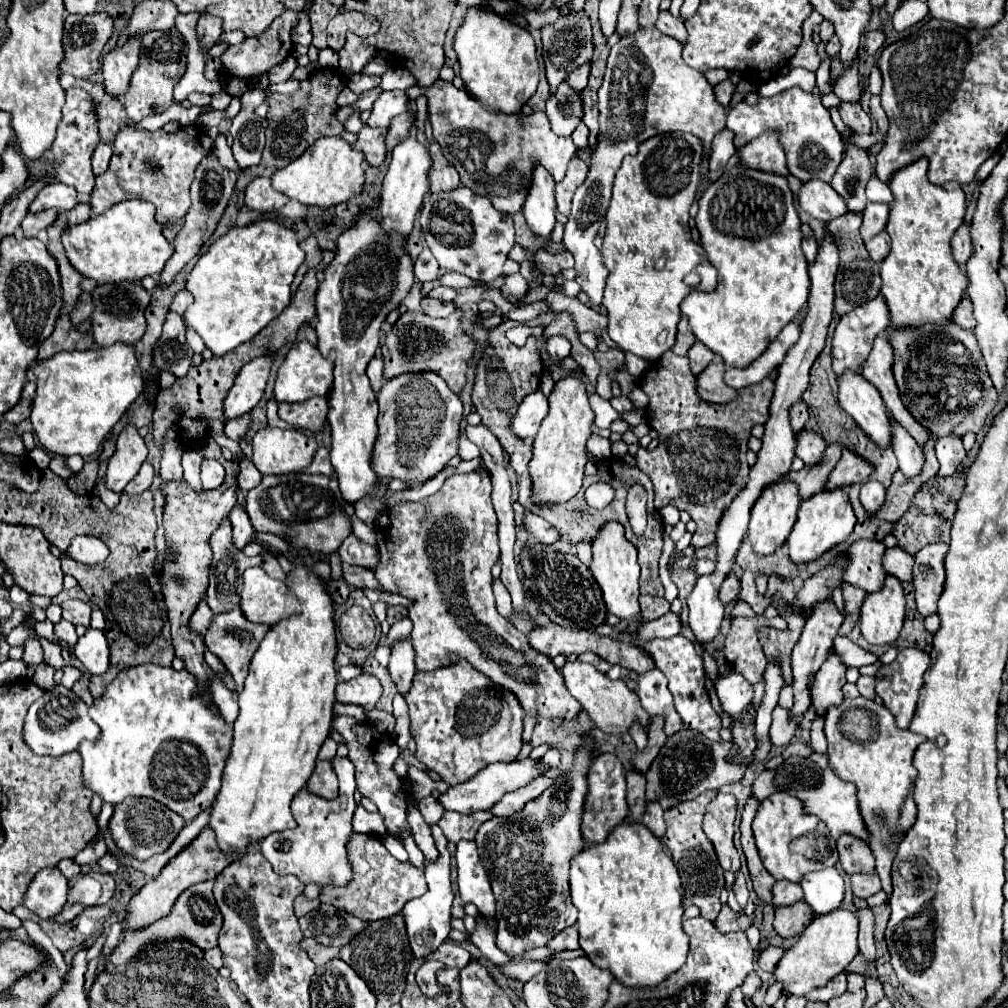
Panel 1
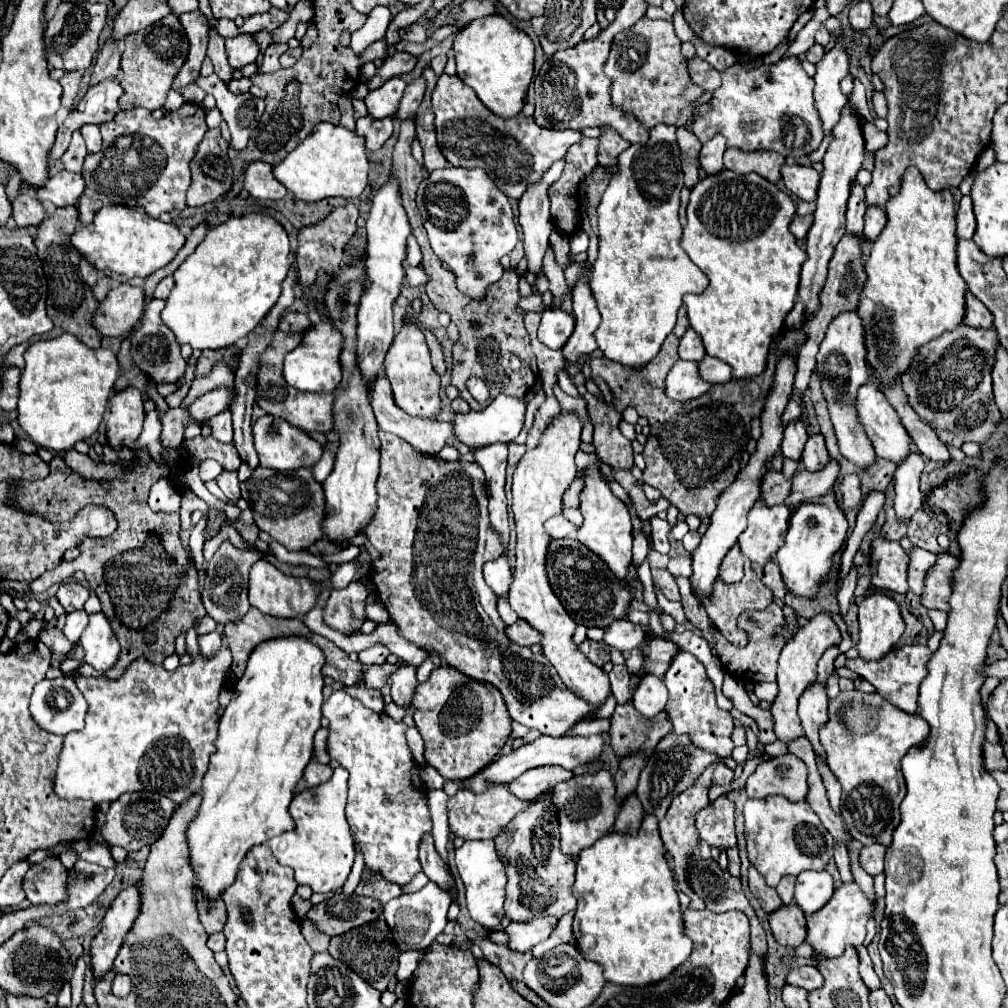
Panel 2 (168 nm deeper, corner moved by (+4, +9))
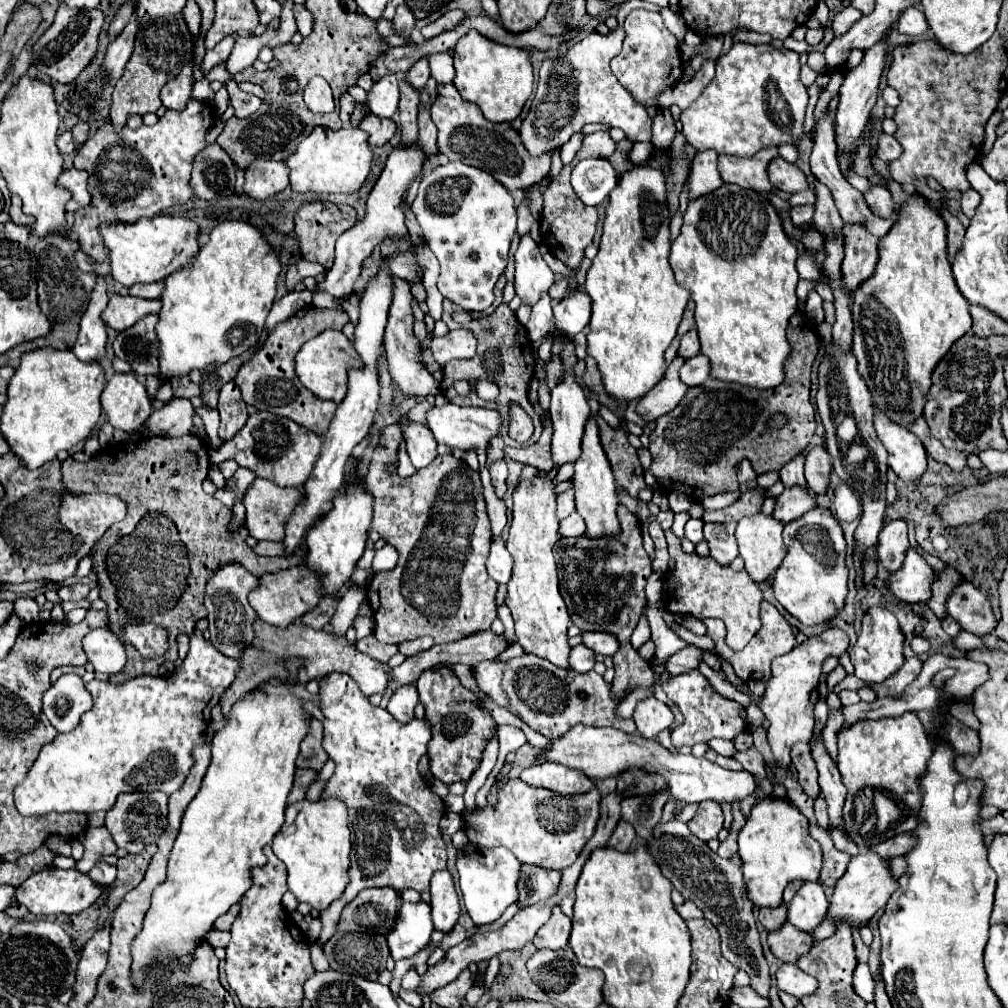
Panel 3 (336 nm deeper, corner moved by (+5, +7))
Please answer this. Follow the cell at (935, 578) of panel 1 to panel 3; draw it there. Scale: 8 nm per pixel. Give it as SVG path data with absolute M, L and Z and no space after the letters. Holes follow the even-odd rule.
M960 579L952 595L948 595L946 611L960 623L962 629L974 635L984 635L996 629L996 619L990 609L990 601L966 579Z

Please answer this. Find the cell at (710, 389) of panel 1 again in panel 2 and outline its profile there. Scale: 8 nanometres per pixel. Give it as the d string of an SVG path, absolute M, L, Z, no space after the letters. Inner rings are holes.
M679 359L665 379L665 395L673 401L687 401L701 397L701 393L707 393L711 383L701 381L697 377L697 363L695 361L683 361Z

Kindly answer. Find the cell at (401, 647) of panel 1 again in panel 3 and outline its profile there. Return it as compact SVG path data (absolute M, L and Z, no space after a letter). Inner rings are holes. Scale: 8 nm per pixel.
M402 685L394 691L390 703L388 703L388 711L400 719L402 723L408 723L414 719L414 707L418 705L418 691L414 685Z

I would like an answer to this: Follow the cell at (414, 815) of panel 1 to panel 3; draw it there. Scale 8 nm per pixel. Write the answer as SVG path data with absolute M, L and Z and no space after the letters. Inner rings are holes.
M436 871L430 881L430 893L432 893L432 921L434 927L448 933L460 915L458 895L454 889L452 875L448 871Z

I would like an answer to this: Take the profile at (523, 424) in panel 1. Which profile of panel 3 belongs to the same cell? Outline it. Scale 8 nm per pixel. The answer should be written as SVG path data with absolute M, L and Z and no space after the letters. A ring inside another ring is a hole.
M444 405L444 407L432 407L428 411L428 423L430 431L434 433L438 443L450 445L452 449L460 451L476 451L480 465L484 467L486 461L486 447L490 439L498 437L498 431L502 427L502 417L494 409L482 409L482 407L458 407L458 405Z

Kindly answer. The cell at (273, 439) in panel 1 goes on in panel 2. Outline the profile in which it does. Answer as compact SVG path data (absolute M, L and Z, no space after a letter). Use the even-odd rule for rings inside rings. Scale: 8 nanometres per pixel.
M263 415L253 423L253 435L255 435L255 449L261 461L261 467L269 467L275 471L297 471L301 467L313 467L321 455L323 447L311 439L305 431L289 425L285 419L273 417L273 415Z

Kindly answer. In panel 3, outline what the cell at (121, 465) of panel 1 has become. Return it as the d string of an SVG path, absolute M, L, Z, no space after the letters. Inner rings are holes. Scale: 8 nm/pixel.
M116 373L102 391L102 409L114 429L136 433L152 413L148 393L134 373Z

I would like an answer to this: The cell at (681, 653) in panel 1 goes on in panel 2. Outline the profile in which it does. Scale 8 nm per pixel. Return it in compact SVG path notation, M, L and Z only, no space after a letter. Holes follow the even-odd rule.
M687 651L677 653L669 671L665 673L665 687L669 689L669 701L665 711L673 721L673 731L689 735L691 743L703 751L715 753L719 757L729 757L733 749L731 741L731 731L735 727L733 717L729 715L729 711L717 707L713 683L709 681L703 663Z

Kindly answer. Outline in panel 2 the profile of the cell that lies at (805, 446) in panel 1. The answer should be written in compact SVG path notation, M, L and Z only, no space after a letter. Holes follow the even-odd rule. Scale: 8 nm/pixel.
M821 433L811 435L805 443L805 451L803 451L803 467L807 471L821 471L827 463L829 463L829 453L825 449L825 441L821 437Z

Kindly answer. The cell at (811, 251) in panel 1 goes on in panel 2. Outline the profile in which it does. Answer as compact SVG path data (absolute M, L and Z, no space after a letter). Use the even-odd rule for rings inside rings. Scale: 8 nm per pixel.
M795 215L793 221L791 221L791 225L789 225L789 229L791 229L791 233L793 233L797 239L805 239L805 233L809 231L811 223L813 223L813 215L805 215L805 217Z

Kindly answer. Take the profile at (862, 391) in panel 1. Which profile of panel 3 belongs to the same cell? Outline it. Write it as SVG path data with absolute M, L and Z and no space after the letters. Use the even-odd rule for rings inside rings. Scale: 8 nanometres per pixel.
M880 409L874 411L874 429L888 451L890 469L904 481L916 481L926 471L926 451L920 439L906 427L900 427Z

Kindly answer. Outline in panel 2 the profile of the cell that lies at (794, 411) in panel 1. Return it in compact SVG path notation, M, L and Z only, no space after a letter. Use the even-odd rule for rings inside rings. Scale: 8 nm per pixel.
M793 421L787 425L787 429L783 431L783 455L787 459L793 459L793 461L801 461L801 453L803 453L803 447L805 447L805 441L807 441L807 429L805 425L801 425L801 421Z

